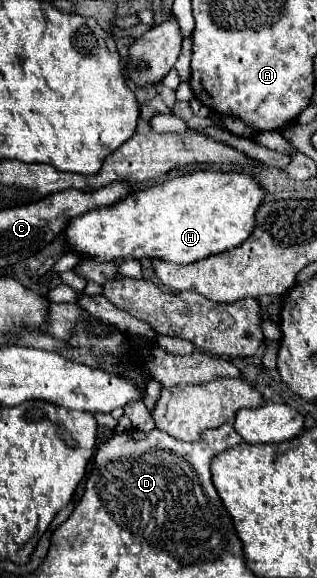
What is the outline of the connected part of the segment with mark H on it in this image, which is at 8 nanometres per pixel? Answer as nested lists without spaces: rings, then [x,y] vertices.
[[[196,170],[164,184],[154,184],[144,190],[136,190],[122,198],[120,202],[104,208],[96,208],[82,216],[76,216],[66,226],[66,240],[72,250],[86,256],[110,262],[116,258],[162,258],[174,264],[190,264],[200,258],[228,252],[240,242],[246,242],[256,226],[256,210],[264,200],[264,188],[244,172],[216,172],[216,170]]]

